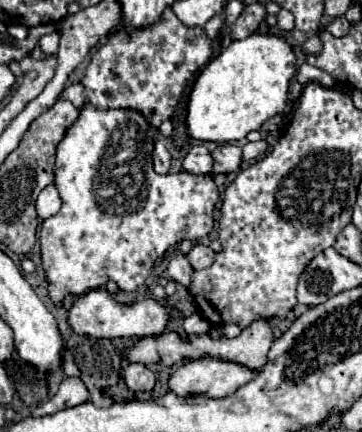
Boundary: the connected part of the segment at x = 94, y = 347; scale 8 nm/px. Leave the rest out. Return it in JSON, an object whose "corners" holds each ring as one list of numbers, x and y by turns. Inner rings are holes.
{"corners":[[73,334,67,342,65,342,65,360,63,360,63,370,67,376,77,376,85,382,85,386,89,388,91,394,91,402,99,408,111,406,115,400,105,394,107,388,117,386,119,376,121,376,121,358,115,350,115,346,111,344,111,340,103,340,103,338,93,338,93,336,77,336]]}

